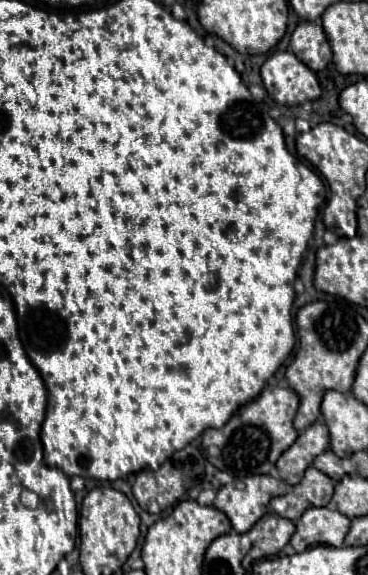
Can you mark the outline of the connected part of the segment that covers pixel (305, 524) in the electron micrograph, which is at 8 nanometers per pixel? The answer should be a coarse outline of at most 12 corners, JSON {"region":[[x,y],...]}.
{"region":[[308,508],[290,546],[340,548],[350,520],[330,508]]}

